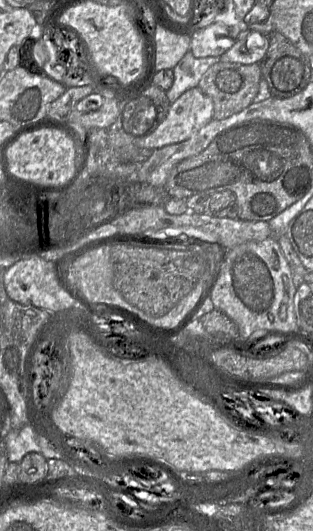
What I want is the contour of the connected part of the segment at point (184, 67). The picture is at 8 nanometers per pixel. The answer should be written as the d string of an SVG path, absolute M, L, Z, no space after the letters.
M190 50L187 51L173 68L173 84L166 90L170 104L186 90L197 87L201 77L208 68L219 61L219 57L196 58Z

